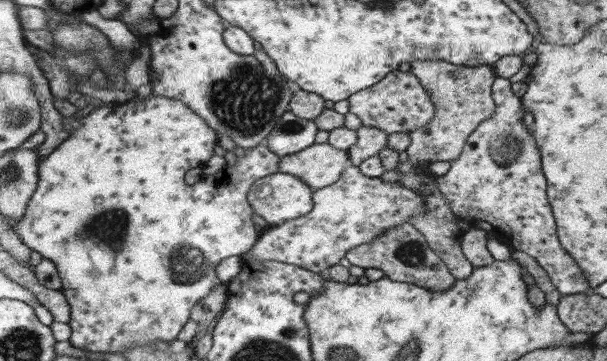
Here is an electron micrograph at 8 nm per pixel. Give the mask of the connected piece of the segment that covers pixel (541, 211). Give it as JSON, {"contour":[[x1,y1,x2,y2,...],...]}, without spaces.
{"contour":[[495,76,490,86,490,97,494,102,494,111,490,119,479,124,479,132,467,140,463,156,450,162,447,172,438,177,438,189,447,198,447,205,454,216,467,222,470,227,480,225,491,230,495,239,507,246,532,257,547,272,551,284,562,295,583,293,590,290,586,276,575,266,571,256,564,251,556,235,556,224,547,202,546,181,541,170,539,150,535,147,533,136,523,124,520,97,514,95,507,79]]}

